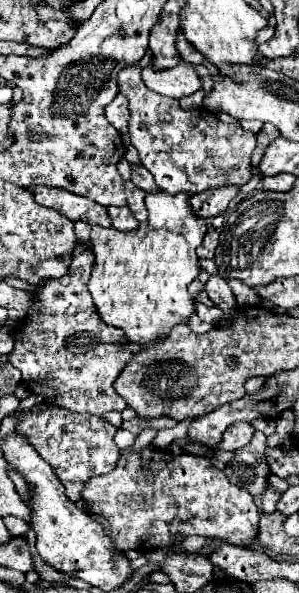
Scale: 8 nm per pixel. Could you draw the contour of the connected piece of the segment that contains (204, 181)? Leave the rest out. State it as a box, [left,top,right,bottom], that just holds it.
[119,65,255,195]

